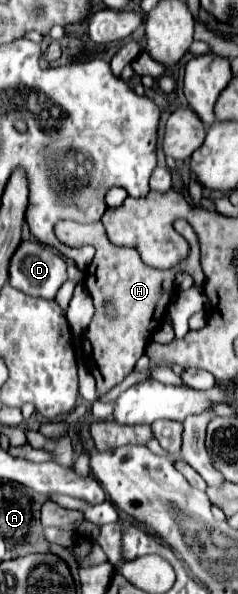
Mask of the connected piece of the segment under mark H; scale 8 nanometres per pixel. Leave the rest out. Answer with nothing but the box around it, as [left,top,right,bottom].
[55,220,205,396]

